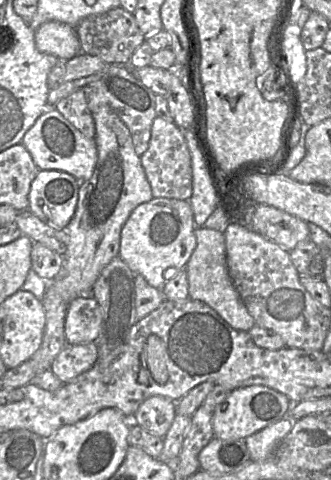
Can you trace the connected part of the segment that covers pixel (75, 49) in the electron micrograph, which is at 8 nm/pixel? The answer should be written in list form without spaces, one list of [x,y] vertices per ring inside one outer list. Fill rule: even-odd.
[[[48,21],[35,30],[35,44],[39,52],[68,61],[81,53],[76,30],[68,24]]]

